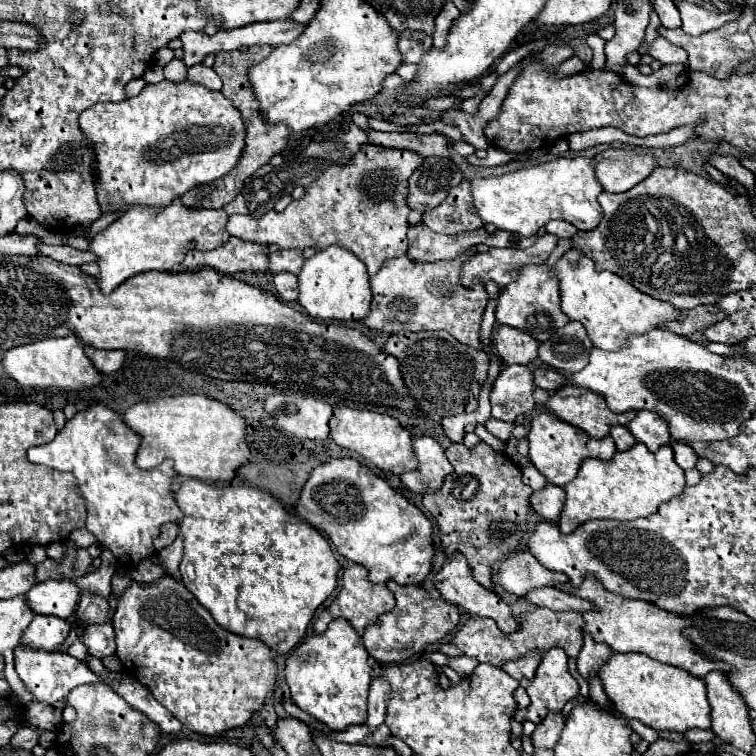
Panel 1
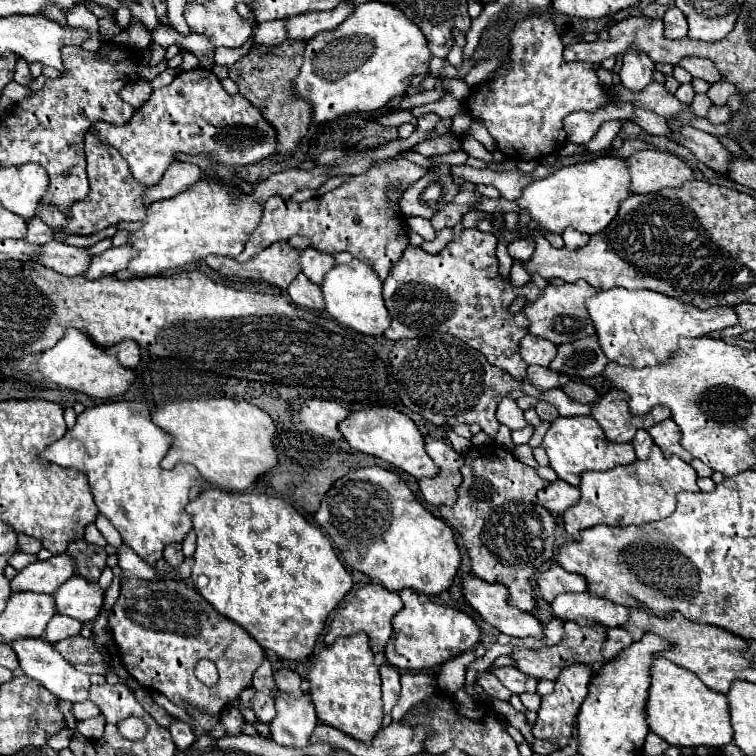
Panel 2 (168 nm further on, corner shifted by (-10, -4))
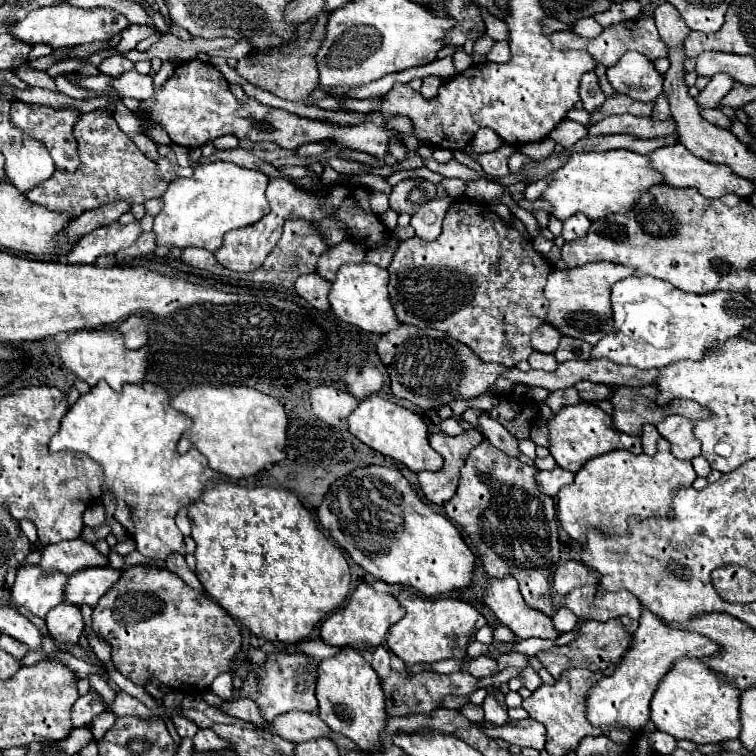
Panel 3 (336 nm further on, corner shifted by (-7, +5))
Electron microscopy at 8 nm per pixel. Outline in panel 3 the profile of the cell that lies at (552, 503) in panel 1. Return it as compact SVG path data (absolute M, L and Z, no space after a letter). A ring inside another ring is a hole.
M557 466L557 468L551 470L551 472L543 472L543 470L541 470L541 472L535 476L535 482L537 482L539 490L543 490L543 494L555 498L561 486L573 482L573 474Z

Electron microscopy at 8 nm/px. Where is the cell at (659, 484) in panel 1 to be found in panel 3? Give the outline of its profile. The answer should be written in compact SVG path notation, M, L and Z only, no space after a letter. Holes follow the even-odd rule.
M661 438L657 442L657 454L631 454L627 450L615 450L591 458L575 474L575 482L563 486L557 494L557 516L563 530L577 542L585 544L585 530L599 528L615 534L627 534L627 520L631 516L667 516L673 496L679 488L691 486L697 474L691 462L679 460L671 454L669 442Z

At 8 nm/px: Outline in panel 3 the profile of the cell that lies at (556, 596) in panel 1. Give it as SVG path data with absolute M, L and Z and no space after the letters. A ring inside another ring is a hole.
M599 584L595 586L581 586L565 594L565 606L583 620L597 620L607 622L611 618L627 616L631 620L637 620L641 614L641 604L637 598L627 592L607 592Z

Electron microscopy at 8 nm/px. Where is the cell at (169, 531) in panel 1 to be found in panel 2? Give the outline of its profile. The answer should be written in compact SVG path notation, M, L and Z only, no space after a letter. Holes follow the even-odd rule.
M172 543L170 547L166 547L166 549L164 549L164 559L166 559L166 563L168 563L168 565L172 565L172 567L176 567L176 569L178 569L178 565L182 565L182 561L184 561L182 545Z

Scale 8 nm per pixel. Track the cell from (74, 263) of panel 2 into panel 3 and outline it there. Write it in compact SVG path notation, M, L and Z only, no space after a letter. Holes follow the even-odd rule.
M113 222L109 226L103 226L83 236L79 244L75 244L75 248L67 254L67 264L93 264L103 254L115 254L131 246L139 234L139 222L131 222L127 226Z

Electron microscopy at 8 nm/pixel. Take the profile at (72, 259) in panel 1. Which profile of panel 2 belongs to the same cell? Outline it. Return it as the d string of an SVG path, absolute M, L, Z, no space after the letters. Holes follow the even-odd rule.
M122 245L122 247L112 247L104 251L102 255L94 257L90 263L90 269L84 273L86 279L100 279L106 275L114 275L120 269L126 269L130 259L136 257L136 249L132 245Z

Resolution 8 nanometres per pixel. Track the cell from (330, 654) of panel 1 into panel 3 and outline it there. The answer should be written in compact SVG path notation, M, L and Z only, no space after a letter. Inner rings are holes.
M349 646L339 648L331 658L325 658L317 666L317 700L319 718L335 732L355 740L361 750L379 746L379 732L385 728L385 696L381 680L365 656Z

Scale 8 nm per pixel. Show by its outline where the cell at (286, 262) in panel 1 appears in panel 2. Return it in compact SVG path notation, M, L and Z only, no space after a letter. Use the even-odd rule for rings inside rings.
M312 247L304 249L302 251L302 257L300 257L300 265L302 265L302 271L304 275L314 281L314 283L322 283L324 281L324 275L326 271L330 271L332 267L336 267L336 261L332 255L328 253L322 253L322 251L316 251Z

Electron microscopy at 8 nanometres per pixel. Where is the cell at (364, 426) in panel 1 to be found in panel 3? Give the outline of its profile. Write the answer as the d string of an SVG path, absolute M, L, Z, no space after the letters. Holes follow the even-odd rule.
M377 394L367 396L357 404L357 408L347 416L349 432L359 438L369 448L381 452L383 456L389 456L397 462L403 462L409 470L421 472L421 470L439 470L443 466L441 454L437 454L429 442L427 442L427 426L415 412L391 402L383 400Z

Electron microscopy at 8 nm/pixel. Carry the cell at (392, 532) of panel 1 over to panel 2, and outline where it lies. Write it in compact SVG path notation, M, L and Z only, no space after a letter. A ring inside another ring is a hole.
M364 467L350 471L350 477L342 477L330 487L314 517L318 525L328 533L340 555L344 555L344 561L352 569L368 575L372 581L382 583L388 591L398 593L410 587L416 593L440 595L454 583L462 561L454 531L442 519L436 519L430 511L426 511L416 501L404 479L392 471L386 471L382 467Z

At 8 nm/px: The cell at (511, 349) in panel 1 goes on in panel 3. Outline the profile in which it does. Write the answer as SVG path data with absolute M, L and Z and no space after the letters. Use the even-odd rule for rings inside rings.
M541 324L537 330L533 330L531 334L531 344L537 352L543 352L543 354L553 354L557 344L561 340L561 332L549 324Z

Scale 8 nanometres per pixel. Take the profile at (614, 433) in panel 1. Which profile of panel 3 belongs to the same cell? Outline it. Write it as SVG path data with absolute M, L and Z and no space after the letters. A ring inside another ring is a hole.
M647 424L643 426L643 434L641 434L641 440L643 440L643 452L653 456L657 452L657 440L661 438L661 434L657 432L657 428L653 424Z

